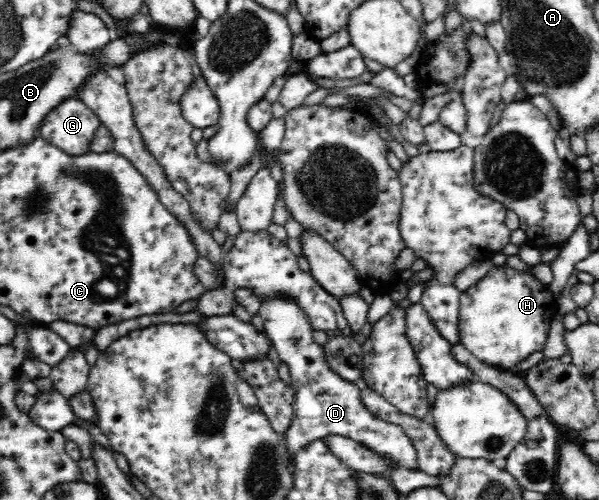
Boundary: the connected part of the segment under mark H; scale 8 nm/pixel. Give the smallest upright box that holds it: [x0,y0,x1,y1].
[459,264,557,373]

